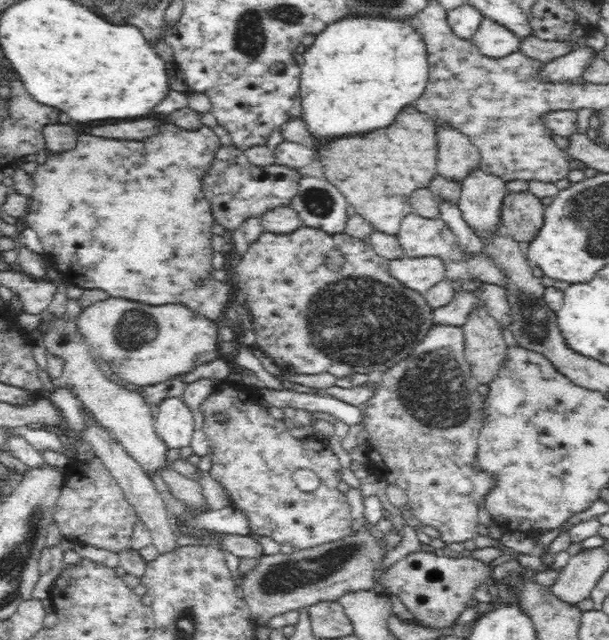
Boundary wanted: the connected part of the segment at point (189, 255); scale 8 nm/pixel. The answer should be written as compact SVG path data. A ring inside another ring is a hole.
M167 122L163 126L161 136L145 140L145 142L133 142L133 140L125 142L125 140L109 140L109 138L79 134L79 144L75 150L65 152L65 154L49 154L47 161L39 164L31 174L35 186L34 191L29 196L30 203L26 212L26 224L37 233L48 262L58 269L60 276L69 285L79 286L87 290L104 290L110 297L151 306L183 305L191 312L214 321L221 315L225 305L232 301L230 298L231 287L229 281L219 281L211 275L213 272L211 257L214 253L211 247L211 238L213 238L211 228L215 222L210 213L210 203L204 198L202 192L202 178L211 168L216 152L221 146L221 142L213 129L204 125L195 130L185 130Z

